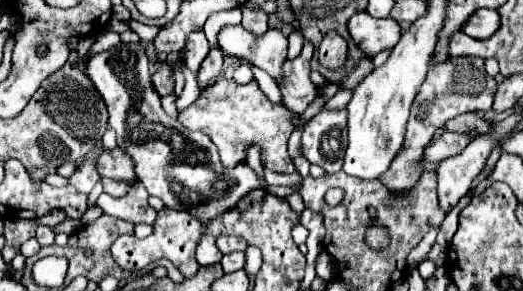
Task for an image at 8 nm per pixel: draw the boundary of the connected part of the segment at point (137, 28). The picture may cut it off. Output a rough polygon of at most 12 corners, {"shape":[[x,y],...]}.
{"shape":[[129,21],[129,29],[141,37],[141,41],[151,41],[157,27],[147,27],[139,21]]}

